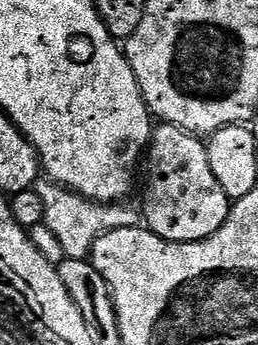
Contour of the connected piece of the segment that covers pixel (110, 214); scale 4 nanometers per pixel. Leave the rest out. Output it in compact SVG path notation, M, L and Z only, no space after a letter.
M42 180L37 183L36 189L40 200L44 204L44 226L50 229L52 237L58 241L61 252L67 258L86 258L94 242L104 232L112 232L116 228L138 226L140 214L137 209L129 210L126 204L103 204L92 202L82 194L75 194L57 182Z

